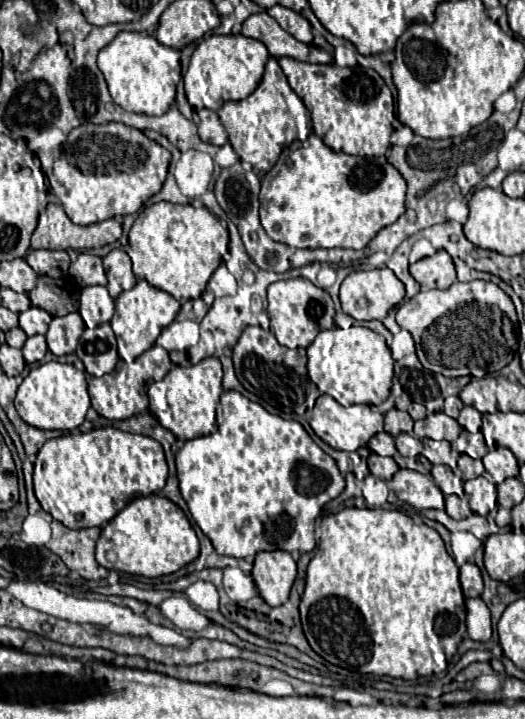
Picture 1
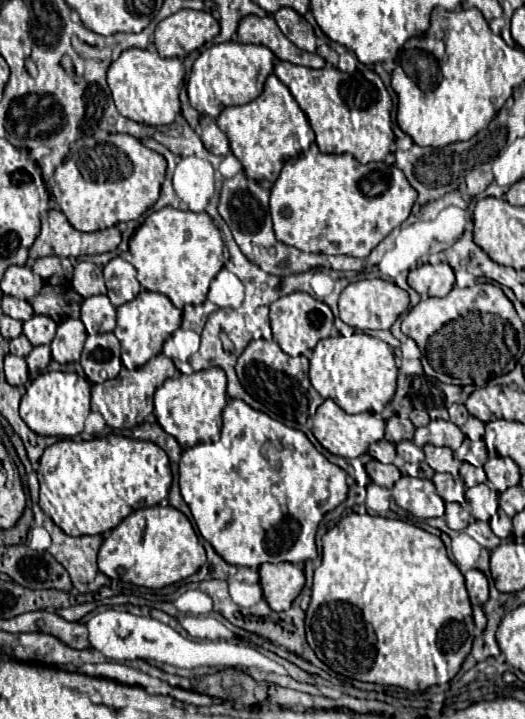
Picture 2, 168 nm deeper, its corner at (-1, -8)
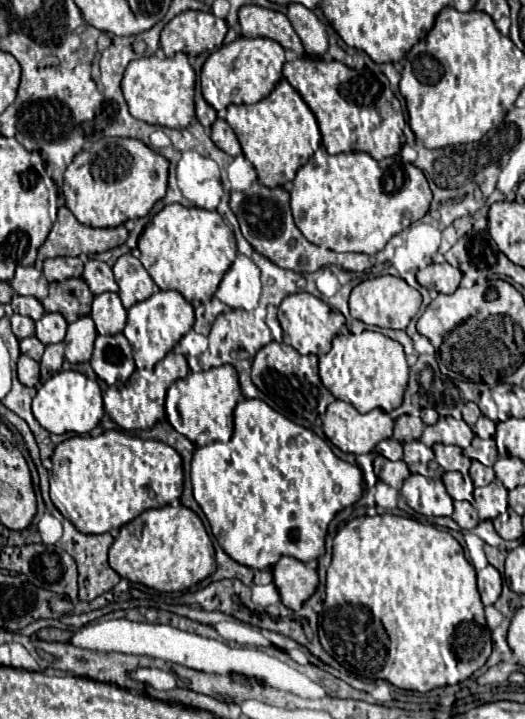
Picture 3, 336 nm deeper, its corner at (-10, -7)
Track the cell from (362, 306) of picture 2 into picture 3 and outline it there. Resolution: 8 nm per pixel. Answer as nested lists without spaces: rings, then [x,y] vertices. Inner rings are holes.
[[[380,275],[356,285],[350,293],[350,315],[354,319],[364,321],[366,325],[390,327],[390,329],[406,329],[410,319],[418,313],[422,297],[416,289],[412,289],[402,277]]]

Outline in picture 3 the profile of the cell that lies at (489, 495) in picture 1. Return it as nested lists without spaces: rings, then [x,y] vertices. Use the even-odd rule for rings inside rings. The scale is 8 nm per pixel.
[[[500,483],[476,487],[473,495],[480,520],[493,520],[508,510],[508,490]]]

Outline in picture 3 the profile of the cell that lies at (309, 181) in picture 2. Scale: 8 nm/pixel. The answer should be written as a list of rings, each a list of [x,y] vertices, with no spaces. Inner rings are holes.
[[[324,147],[298,169],[290,195],[294,221],[310,243],[338,253],[354,251],[366,255],[378,253],[404,227],[422,219],[432,201],[428,179],[416,165],[400,163],[400,187],[386,193],[384,169],[368,153],[352,151],[330,155]]]

